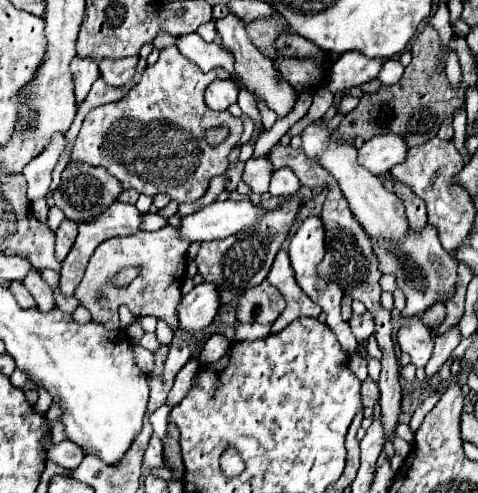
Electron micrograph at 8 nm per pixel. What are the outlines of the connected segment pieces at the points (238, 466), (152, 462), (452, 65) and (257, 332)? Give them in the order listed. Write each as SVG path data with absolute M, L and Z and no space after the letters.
M228 448L226 452L224 452L224 456L222 456L222 460L220 460L220 464L222 464L222 472L226 474L226 476L238 476L240 472L242 472L242 468L244 468L244 464L242 464L242 458L240 458L240 462L238 462L238 452L236 452L236 456L234 456L234 448Z
M152 434L150 436L150 442L148 442L148 448L144 452L144 464L150 466L150 468L160 468L164 466L164 454L162 454L162 440Z
M454 54L448 56L446 74L448 74L448 80L452 82L452 86L458 86L458 82L460 82L460 64L458 64L458 58Z
M238 324L238 330L236 330L234 340L236 342L258 340L258 338L266 338L266 334L270 334L270 328L268 326L262 326L262 324Z

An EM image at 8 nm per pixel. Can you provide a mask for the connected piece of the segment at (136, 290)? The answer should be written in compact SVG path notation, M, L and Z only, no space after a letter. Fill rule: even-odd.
M164 226L164 228L160 228L160 230L156 230L156 232L136 232L136 234L132 234L132 236L126 236L126 238L110 238L110 240L106 240L106 242L102 242L98 248L96 248L96 252L92 254L92 258L90 258L90 262L88 262L88 268L86 268L86 274L84 274L84 278L82 278L82 282L80 282L80 286L76 288L76 298L82 302L82 306L92 314L92 320L94 322L98 322L98 324L104 324L106 328L110 328L110 330L116 330L118 328L118 308L120 306L128 306L130 308L130 312L136 316L136 318L142 318L142 316L154 316L154 318L158 318L158 320L164 320L174 332L180 328L180 322L178 322L178 304L180 304L180 300L182 300L182 292L180 292L180 286L182 286L182 282L184 282L184 276L186 276L186 252L188 252L188 246L190 244L186 244L186 240L178 240L178 232L174 232L174 226ZM126 266L142 266L142 272L138 274L138 278L130 284L130 288L118 288L118 292L114 292L114 286L110 284L110 280L112 280L112 276L114 276L114 272L118 272L118 270L122 270L122 268L126 268ZM102 294L104 294L104 298L106 300L110 300L110 308L102 308Z

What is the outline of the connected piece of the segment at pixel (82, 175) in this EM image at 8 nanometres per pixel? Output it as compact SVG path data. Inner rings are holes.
M68 162L66 170L62 172L62 182L54 192L54 204L66 214L68 220L82 222L92 220L94 216L98 216L98 212L104 212L120 196L120 192L122 186L104 168L80 162Z

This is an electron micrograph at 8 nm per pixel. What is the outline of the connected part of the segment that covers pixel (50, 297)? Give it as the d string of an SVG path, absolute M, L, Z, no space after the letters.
M30 272L30 276L26 276L26 288L30 290L30 294L36 300L36 308L42 312L50 312L52 308L56 308L56 300L54 294L50 290L50 286L40 278L38 272Z

